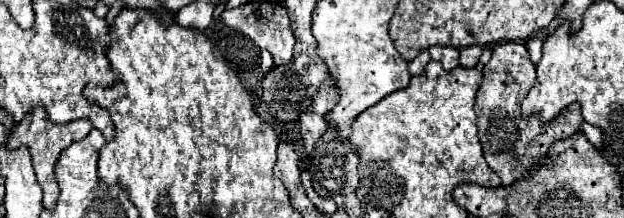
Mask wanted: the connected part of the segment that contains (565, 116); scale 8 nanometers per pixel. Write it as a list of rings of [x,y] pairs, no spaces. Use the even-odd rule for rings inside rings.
[[[516,42],[498,44],[492,50],[490,62],[482,70],[482,84],[476,92],[474,110],[478,116],[478,132],[480,132],[484,158],[488,166],[500,176],[502,186],[512,186],[516,180],[526,176],[530,168],[536,166],[548,154],[554,142],[574,136],[584,122],[578,104],[570,104],[556,120],[542,126],[538,116],[524,118],[520,112],[520,104],[526,98],[526,92],[532,86],[532,82],[536,82],[534,64],[530,62],[530,54],[526,46]]]

